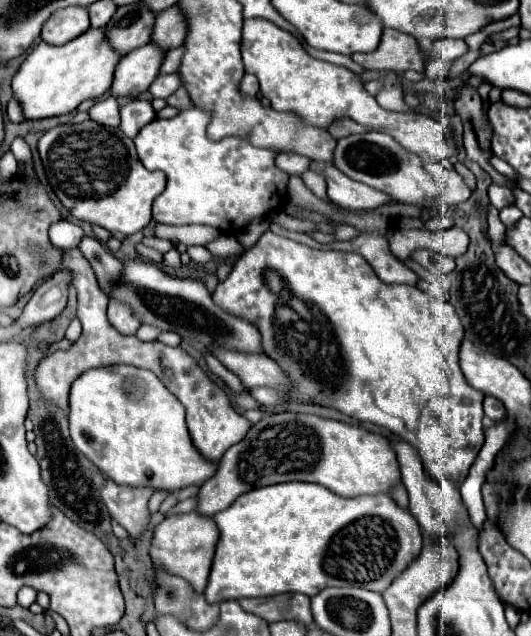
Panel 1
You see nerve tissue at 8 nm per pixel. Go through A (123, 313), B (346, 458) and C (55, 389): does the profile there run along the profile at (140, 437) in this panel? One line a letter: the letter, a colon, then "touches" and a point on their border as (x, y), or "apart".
A: apart
B: touches (211, 475)
C: touches (163, 384)

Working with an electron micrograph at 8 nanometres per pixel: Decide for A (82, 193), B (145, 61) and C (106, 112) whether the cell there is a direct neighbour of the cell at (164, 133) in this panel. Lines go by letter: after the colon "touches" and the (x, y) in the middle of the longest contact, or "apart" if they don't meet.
A: touches (150, 170)
B: apart
C: apart

